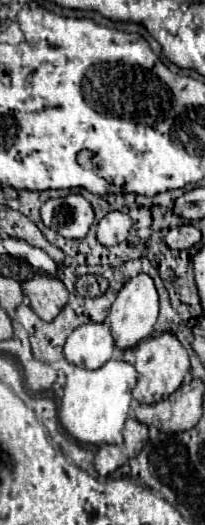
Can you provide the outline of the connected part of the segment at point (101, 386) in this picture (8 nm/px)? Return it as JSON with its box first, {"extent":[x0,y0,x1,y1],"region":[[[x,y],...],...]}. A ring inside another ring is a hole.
{"extent":[59,360,137,444],"region":[[[109,360],[97,370],[75,368],[63,386],[63,398],[59,408],[61,426],[75,440],[85,444],[121,444],[123,424],[129,414],[131,390],[135,388],[137,372],[133,364],[123,360]]]}

